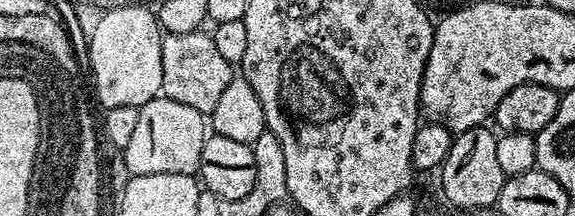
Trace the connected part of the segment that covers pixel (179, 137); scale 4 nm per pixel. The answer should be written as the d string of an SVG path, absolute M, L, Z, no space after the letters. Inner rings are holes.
M158 95L145 102L137 114L137 127L129 138L129 146L121 152L123 164L131 176L148 176L149 174L185 174L195 176L201 162L203 142L209 135L204 113L193 110L193 106L185 106L181 102L173 102L168 96Z

